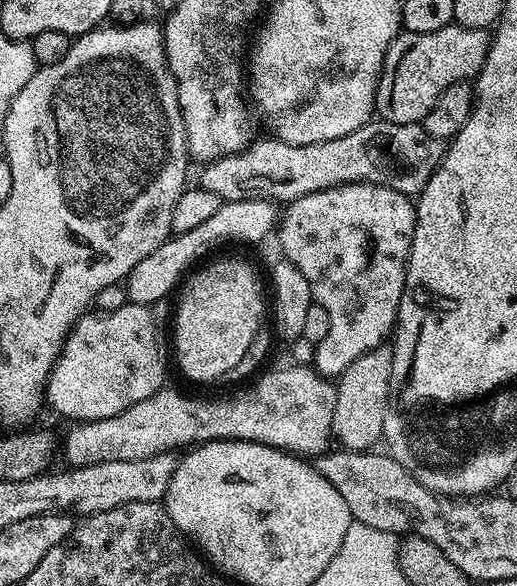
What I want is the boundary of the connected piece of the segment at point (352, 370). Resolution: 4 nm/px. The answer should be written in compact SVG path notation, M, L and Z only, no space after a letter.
M382 344L359 356L336 379L337 399L333 431L336 441L350 452L365 452L382 441L389 407L391 368L395 364L392 345Z

